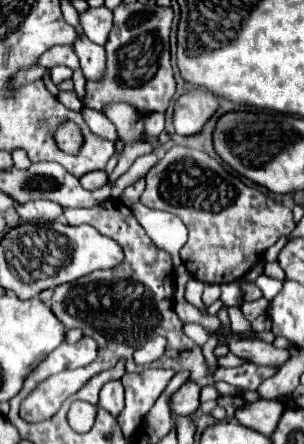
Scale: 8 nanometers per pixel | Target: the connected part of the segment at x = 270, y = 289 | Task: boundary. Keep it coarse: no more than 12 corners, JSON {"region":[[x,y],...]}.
{"region":[[260,275],[255,283],[264,297],[272,300],[283,287],[283,281]]}

